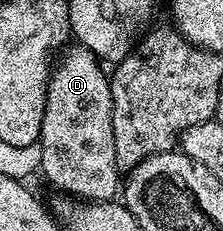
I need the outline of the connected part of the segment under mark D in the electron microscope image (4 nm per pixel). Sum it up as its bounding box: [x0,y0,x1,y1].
[38,43,121,201]

